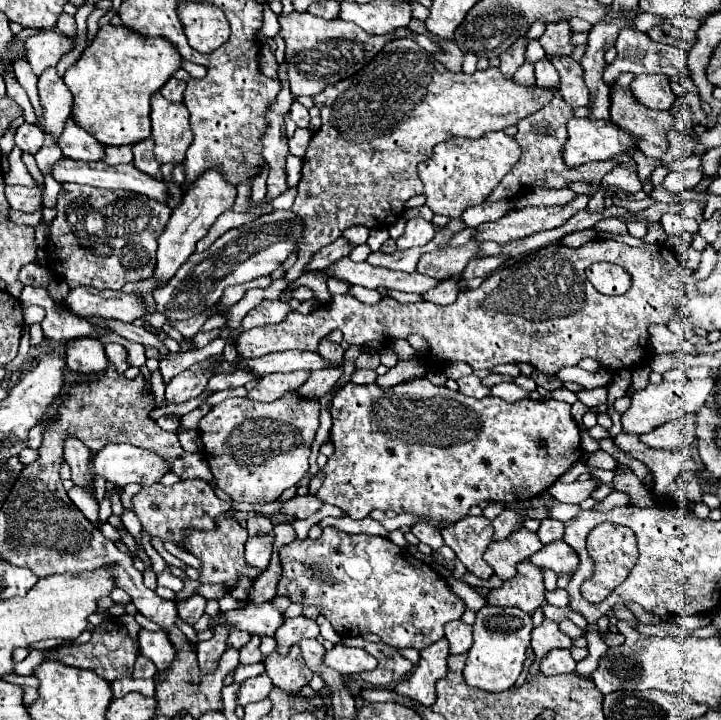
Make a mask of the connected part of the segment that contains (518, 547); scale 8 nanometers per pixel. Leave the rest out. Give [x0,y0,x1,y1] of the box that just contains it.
[485,528,543,580]

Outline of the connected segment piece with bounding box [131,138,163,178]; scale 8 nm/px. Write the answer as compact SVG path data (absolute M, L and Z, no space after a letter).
M151 138L133 144L131 150L133 150L133 154L135 154L133 164L135 164L141 172L145 172L145 174L149 174L149 176L153 176L153 178L163 178L161 172L159 172L159 164L157 164L157 160L153 158L153 140L151 140Z

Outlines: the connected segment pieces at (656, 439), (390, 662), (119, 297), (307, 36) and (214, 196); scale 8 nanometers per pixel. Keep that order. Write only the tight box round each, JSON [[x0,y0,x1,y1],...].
[[639,414,695,450],[341,636,413,686],[64,286,143,322],[279,12,413,96],[151,170,237,288]]

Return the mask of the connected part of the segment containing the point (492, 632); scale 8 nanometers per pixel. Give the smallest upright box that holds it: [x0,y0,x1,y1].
[463,604,531,692]

